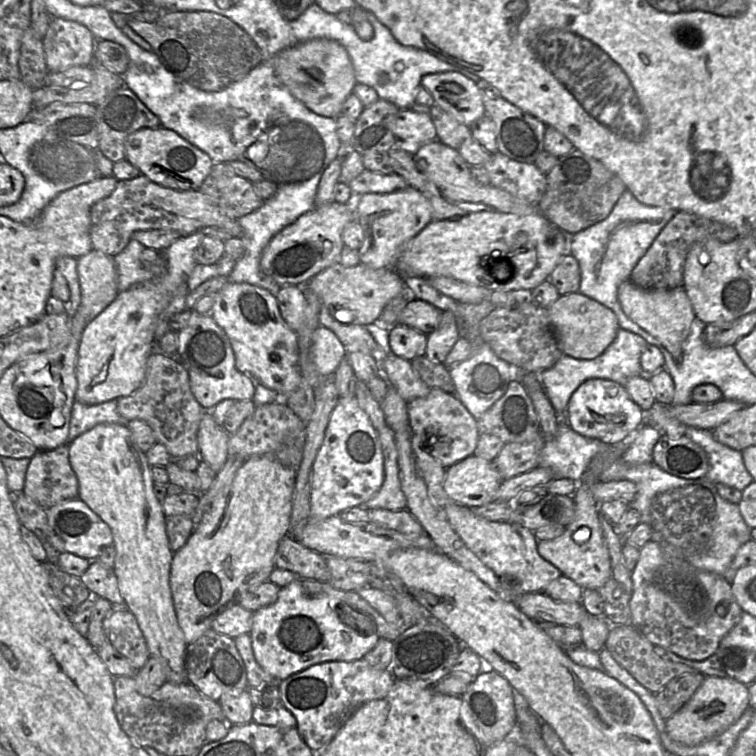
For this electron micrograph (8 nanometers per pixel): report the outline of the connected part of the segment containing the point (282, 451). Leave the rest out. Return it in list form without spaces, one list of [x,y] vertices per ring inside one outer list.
[[[284,401],[258,405],[255,411],[229,436],[228,455],[240,455],[244,460],[272,453],[286,466],[298,469],[306,440],[306,422],[302,421]]]

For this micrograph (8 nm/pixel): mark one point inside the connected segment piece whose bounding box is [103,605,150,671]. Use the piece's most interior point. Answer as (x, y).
(121, 628)

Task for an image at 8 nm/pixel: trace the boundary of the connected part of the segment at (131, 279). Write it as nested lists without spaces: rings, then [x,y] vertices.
[[[131,239],[126,248],[114,256],[118,271],[118,291],[123,292],[135,285],[142,284],[156,277],[149,269],[140,267],[140,255],[145,247],[137,240]]]

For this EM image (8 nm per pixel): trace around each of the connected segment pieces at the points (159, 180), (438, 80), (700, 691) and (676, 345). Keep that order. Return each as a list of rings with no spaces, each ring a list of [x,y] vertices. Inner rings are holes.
[[[142,128],[131,133],[125,141],[125,159],[152,182],[176,191],[198,190],[214,164],[202,150],[176,132],[164,128]]]
[[[458,72],[426,74],[421,85],[431,93],[435,104],[468,127],[486,114],[477,84]]]
[[[705,676],[693,696],[670,719],[666,720],[666,732],[678,743],[695,746],[711,739],[734,724],[749,707],[748,686],[730,678]]]
[[[629,279],[618,287],[618,301],[625,315],[642,329],[658,339],[678,358],[682,354],[682,343],[687,338],[695,313],[684,286],[673,289],[644,289]]]

